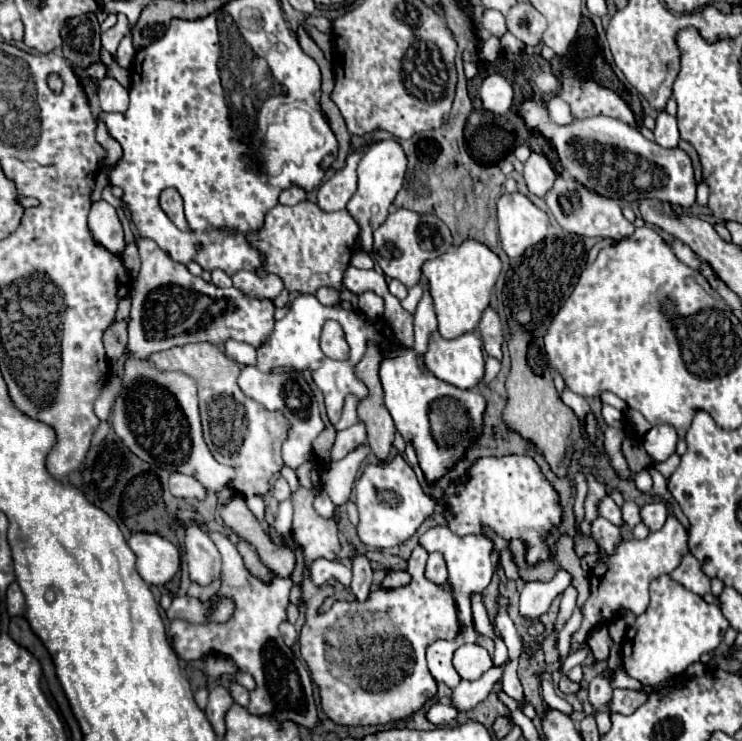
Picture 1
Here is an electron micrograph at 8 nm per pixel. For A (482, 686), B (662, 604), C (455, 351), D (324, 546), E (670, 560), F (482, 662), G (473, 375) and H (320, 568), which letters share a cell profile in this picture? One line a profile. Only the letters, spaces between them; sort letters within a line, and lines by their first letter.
A
B
C G
D
E
F
H

